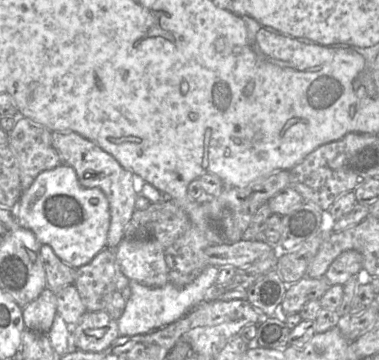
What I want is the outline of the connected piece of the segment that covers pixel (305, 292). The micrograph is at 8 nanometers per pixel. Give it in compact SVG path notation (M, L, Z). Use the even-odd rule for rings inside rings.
M323 276L320 278L303 277L288 286L281 303L285 316L299 313L304 304L313 299L320 299L331 285Z

